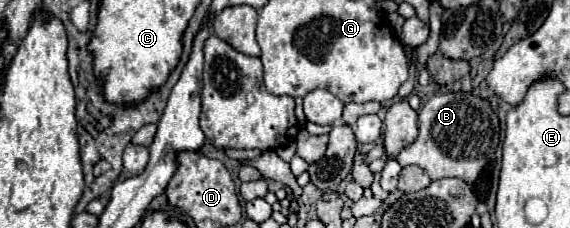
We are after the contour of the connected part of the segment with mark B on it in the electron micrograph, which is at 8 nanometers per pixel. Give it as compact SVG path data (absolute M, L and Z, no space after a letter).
M469 92L435 94L419 110L419 136L399 152L399 164L421 166L431 180L461 178L473 184L499 146L499 118L491 104Z

